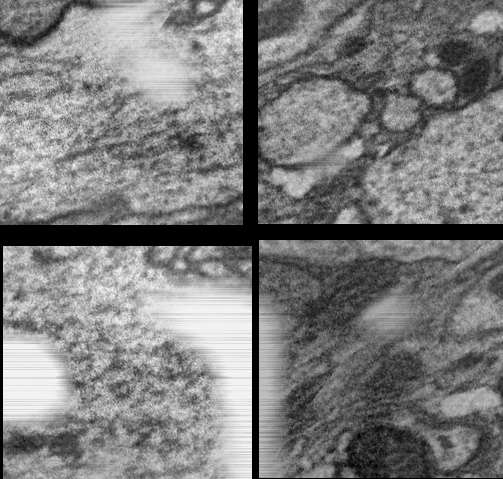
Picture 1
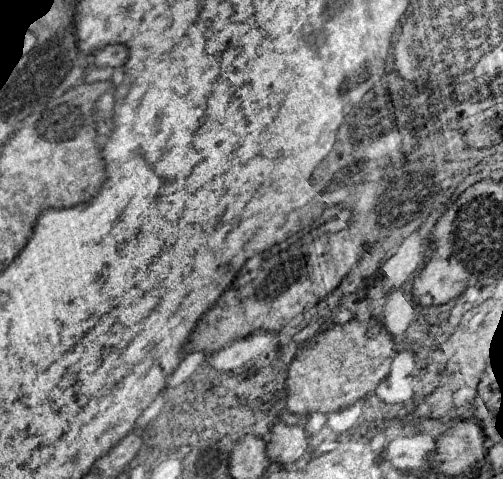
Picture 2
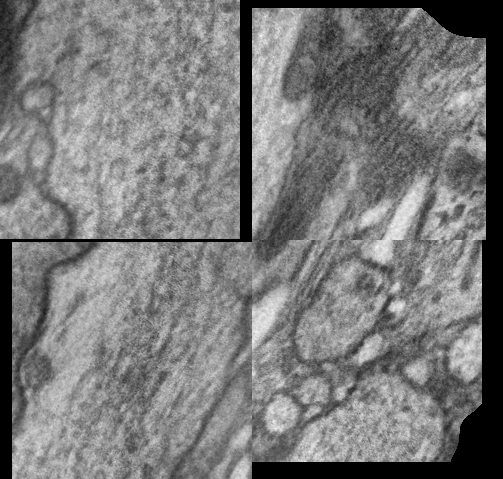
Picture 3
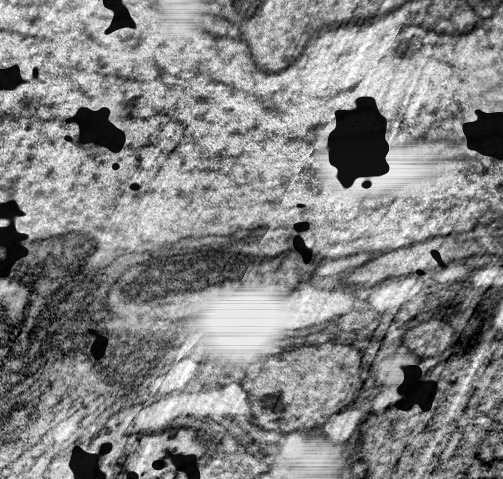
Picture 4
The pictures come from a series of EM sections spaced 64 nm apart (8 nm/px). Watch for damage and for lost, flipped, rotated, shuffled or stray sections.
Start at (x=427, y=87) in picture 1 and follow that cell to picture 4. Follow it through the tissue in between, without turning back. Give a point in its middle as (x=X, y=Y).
(x=428, y=339)

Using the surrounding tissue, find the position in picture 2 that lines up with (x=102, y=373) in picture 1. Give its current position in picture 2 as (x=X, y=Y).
(x=235, y=38)

